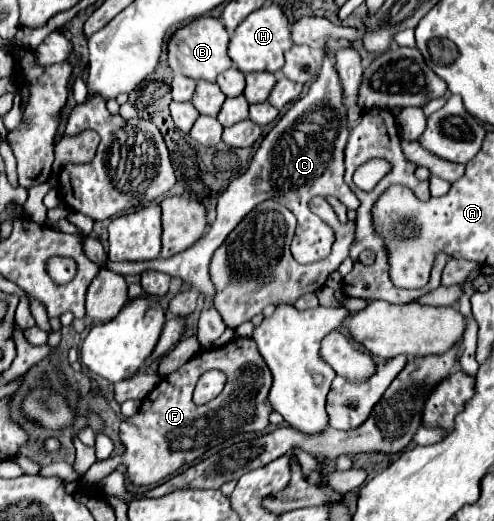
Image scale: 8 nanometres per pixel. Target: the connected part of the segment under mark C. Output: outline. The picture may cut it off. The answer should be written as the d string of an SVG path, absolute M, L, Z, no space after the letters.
M330 56L324 58L320 74L316 82L308 88L308 92L278 120L278 124L266 134L260 148L256 150L250 168L236 180L232 180L226 192L218 198L216 206L216 220L204 232L204 236L188 250L172 256L172 258L156 258L148 262L110 262L110 270L116 274L142 274L145 270L166 272L172 278L180 278L188 286L196 288L204 298L204 310L198 320L198 340L204 350L212 348L214 342L224 334L226 324L222 322L220 314L212 306L216 288L210 280L208 266L212 254L220 244L228 238L228 234L240 224L240 220L260 202L272 198L282 202L296 214L297 226L292 240L292 255L300 264L312 264L330 254L334 244L332 230L318 218L310 216L308 200L312 196L336 196L346 208L358 208L360 200L344 182L344 148L348 140L348 126L346 126L346 106L342 104L342 90L340 78L334 68L334 60Z

